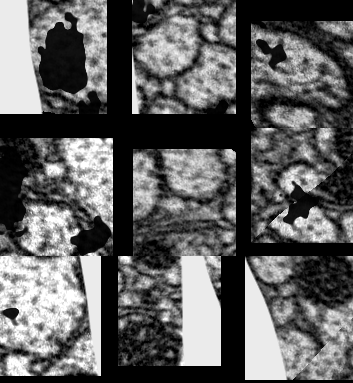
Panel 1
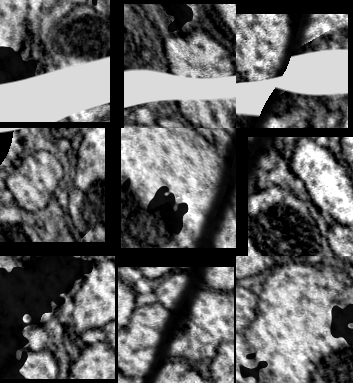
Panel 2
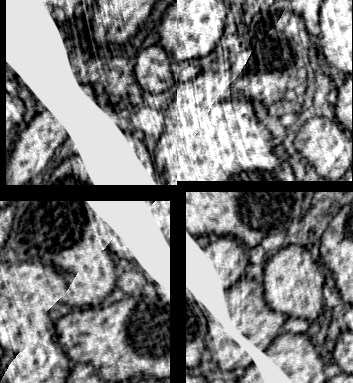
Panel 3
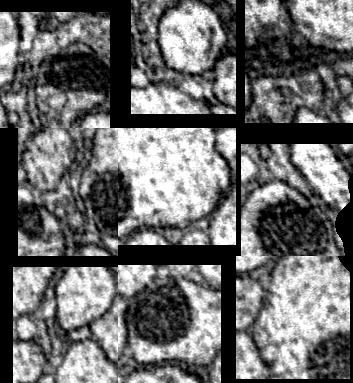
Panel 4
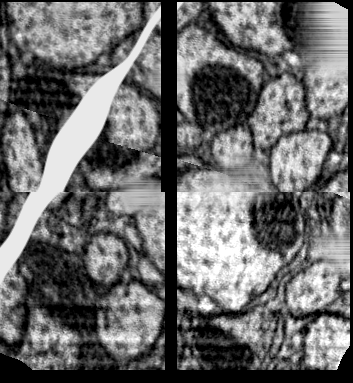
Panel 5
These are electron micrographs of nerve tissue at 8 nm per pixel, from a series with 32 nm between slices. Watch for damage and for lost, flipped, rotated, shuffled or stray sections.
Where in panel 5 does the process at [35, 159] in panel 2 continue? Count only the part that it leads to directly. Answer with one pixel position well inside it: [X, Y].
[316, 287]

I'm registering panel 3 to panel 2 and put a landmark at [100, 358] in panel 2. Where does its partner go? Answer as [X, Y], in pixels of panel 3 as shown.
[283, 351]

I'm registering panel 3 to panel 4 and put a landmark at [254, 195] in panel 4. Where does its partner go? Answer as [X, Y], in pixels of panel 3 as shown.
[140, 144]

